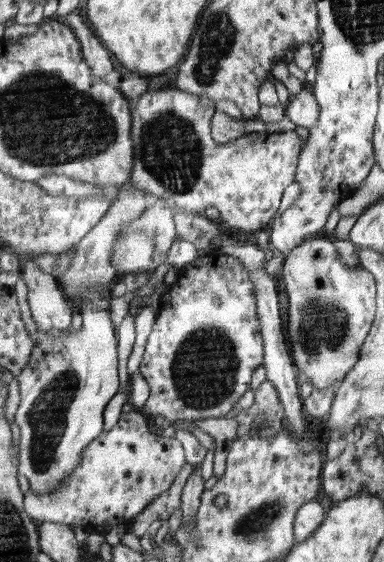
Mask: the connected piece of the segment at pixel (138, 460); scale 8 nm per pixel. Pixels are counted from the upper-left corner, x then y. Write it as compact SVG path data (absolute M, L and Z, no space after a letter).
M141 410L123 413L112 430L103 431L84 449L82 462L60 488L50 494L36 494L31 489L25 494L28 514L39 524L80 524L90 532L108 532L120 524L129 528L149 504L176 483L187 464L182 442L158 436L150 431L147 421Z

